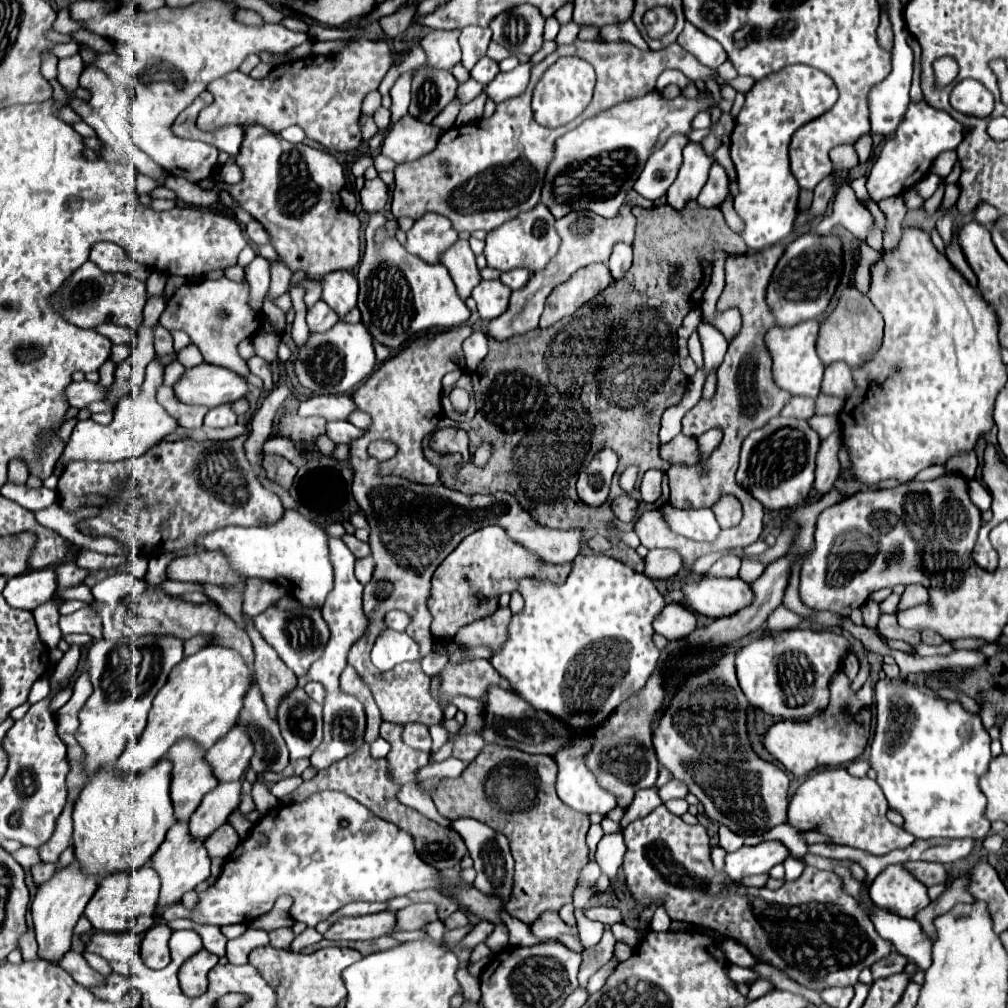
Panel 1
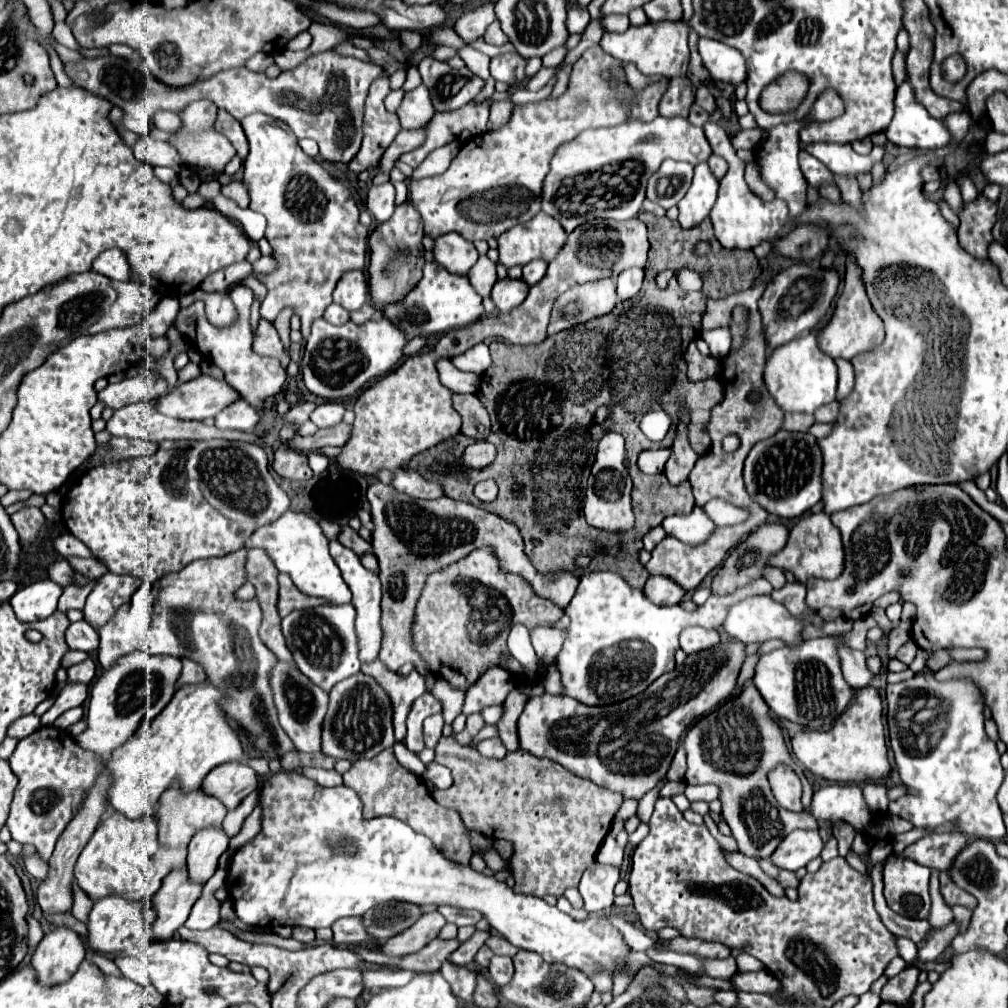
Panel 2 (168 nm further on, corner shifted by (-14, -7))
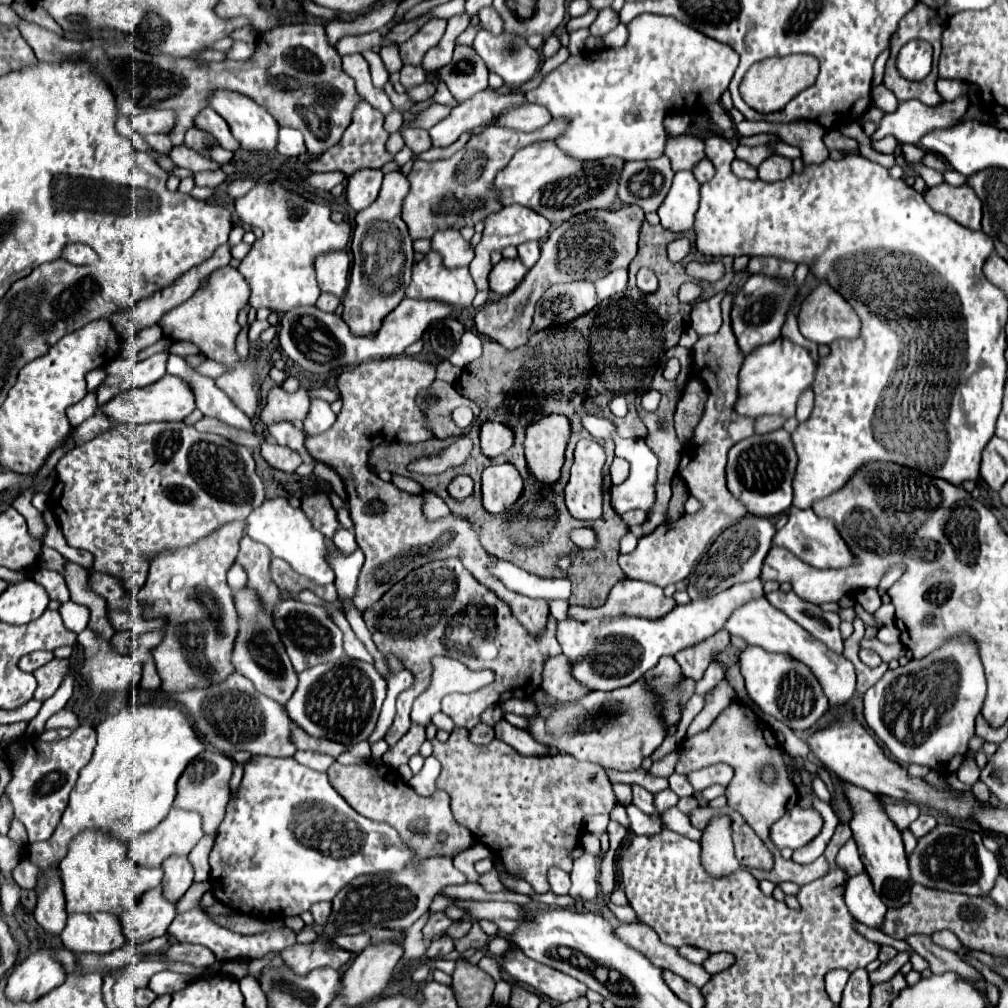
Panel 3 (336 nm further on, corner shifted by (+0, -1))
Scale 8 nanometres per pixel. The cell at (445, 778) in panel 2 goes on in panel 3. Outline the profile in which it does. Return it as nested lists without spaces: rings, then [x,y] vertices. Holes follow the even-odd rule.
[[[428,756],[424,768],[408,782],[410,788],[420,796],[430,796],[436,792],[436,778],[440,774],[440,762],[434,756]]]

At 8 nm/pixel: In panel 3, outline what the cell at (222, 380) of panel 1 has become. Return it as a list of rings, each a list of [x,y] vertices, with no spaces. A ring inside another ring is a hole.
[[[166,374],[156,384],[150,384],[148,388],[132,388],[128,392],[120,392],[110,402],[102,404],[98,410],[112,422],[128,422],[128,424],[148,424],[148,422],[182,422],[192,410],[196,408],[194,394],[176,376]]]

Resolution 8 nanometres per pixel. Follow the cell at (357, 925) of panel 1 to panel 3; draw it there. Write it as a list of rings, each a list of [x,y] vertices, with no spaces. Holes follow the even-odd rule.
[[[320,902],[320,904],[314,904],[312,906],[312,916],[314,916],[314,922],[316,924],[320,924],[320,926],[324,926],[326,924],[326,920],[328,920],[328,916],[330,916],[330,902]]]

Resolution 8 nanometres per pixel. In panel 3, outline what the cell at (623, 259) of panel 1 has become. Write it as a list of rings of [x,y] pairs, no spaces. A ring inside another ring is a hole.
[[[614,270],[614,272],[606,274],[604,278],[596,280],[598,300],[606,300],[614,294],[620,294],[626,288],[626,282],[628,282],[628,272],[626,270]]]

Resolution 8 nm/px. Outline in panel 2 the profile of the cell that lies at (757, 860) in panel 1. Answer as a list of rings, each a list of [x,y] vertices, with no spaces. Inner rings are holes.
[[[794,830],[788,834],[780,846],[770,856],[772,864],[782,870],[798,870],[804,868],[810,860],[814,860],[822,852],[824,844],[818,836],[818,832],[806,832],[806,830]]]

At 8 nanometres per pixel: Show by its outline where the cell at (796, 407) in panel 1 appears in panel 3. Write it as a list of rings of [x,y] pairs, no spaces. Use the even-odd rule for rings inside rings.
[[[760,416],[754,420],[754,430],[756,434],[768,434],[774,430],[780,430],[784,424],[782,416]]]

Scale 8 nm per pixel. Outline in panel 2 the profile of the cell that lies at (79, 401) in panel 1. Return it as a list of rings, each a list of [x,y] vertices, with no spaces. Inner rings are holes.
[[[144,370],[136,378],[124,378],[118,384],[108,384],[98,392],[98,402],[102,402],[106,408],[118,410],[144,398],[154,400],[162,394],[166,394],[166,380],[162,376],[154,378],[148,370]]]

